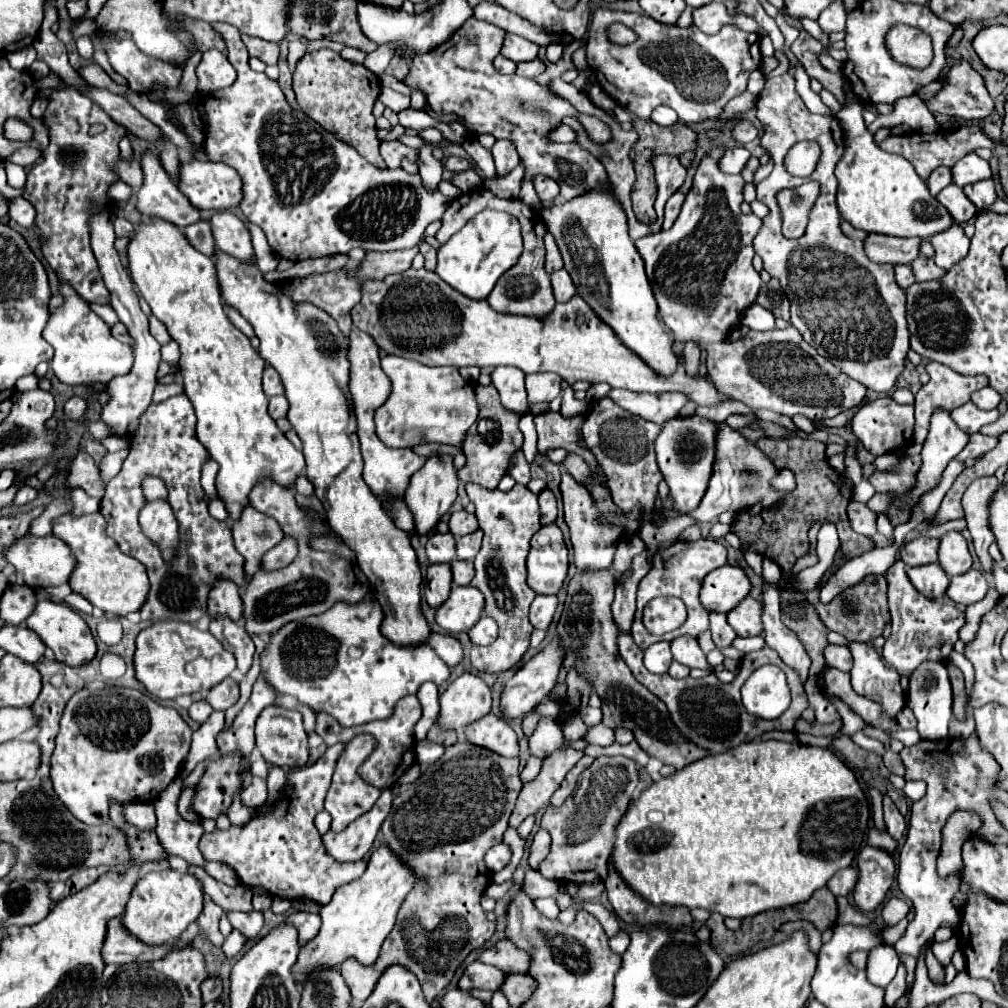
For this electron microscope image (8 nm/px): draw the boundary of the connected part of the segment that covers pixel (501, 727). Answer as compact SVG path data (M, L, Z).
M492 712L465 728L465 736L471 744L483 746L503 758L519 756L519 744L513 728Z

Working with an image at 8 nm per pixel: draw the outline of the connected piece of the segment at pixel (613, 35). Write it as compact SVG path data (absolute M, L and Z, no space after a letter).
M614 23L607 29L608 37L613 43L627 45L635 42L634 31L621 23Z

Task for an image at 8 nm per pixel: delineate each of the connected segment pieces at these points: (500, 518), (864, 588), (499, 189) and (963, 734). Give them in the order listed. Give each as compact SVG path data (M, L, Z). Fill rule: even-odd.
M469 482L465 490L469 500L475 504L479 528L485 532L483 546L475 556L475 578L471 580L471 586L483 592L485 614L491 616L499 626L499 636L493 644L471 648L471 664L475 670L483 672L505 672L511 670L529 650L529 636L533 626L527 614L537 594L527 586L525 558L529 552L531 536L541 528L539 504L537 496L531 494L531 490L527 490L523 484L515 484L509 492L501 492L499 488L483 490L483 486Z
M867 576L861 584L855 584L847 590L843 590L839 596L835 596L829 606L819 604L819 590L805 594L813 606L817 606L817 614L821 622L833 630L843 634L849 642L871 642L877 636L881 636L885 622L889 620L889 608L887 608L887 582L877 582L875 576Z
M520 163L515 170L511 170L511 174L497 176L497 178L487 178L485 188L493 190L493 194L497 198L517 198L523 178L525 178L525 170L523 170L523 165Z
M967 704L967 720L965 722L959 722L953 718L951 726L949 726L949 736L951 738L959 738L959 740L965 740L973 730L975 730L975 724L973 724L973 714L971 714L971 708Z

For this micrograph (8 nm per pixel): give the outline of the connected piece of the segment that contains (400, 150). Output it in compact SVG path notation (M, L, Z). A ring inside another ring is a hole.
M383 140L381 142L381 156L385 160L385 164L389 168L399 168L399 162L403 156L407 156L409 160L417 162L417 150L415 148L407 148L397 140Z

